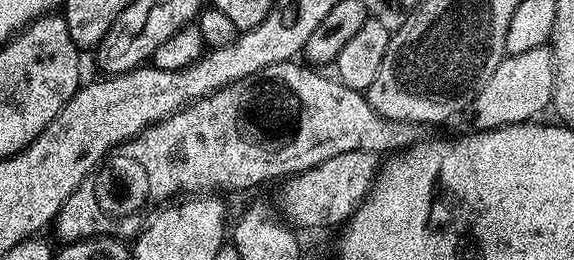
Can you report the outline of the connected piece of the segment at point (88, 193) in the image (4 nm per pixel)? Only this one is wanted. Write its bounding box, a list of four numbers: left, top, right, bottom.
[55,60,430,244]

